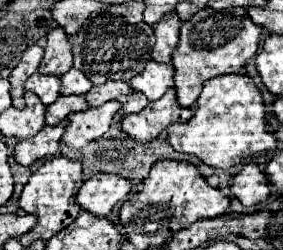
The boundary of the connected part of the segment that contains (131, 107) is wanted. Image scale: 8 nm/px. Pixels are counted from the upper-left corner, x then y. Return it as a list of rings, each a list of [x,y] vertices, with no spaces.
[[[133,92],[131,96],[127,96],[127,98],[123,100],[123,106],[121,106],[121,116],[137,114],[137,112],[139,112],[139,110],[143,110],[147,104],[149,104],[149,100],[147,100],[143,94]]]

